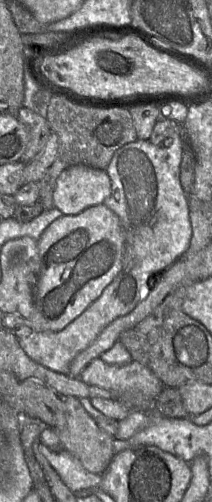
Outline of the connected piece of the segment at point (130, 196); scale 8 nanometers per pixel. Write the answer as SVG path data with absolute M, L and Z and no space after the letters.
M181 128L168 147L137 139L114 153L105 170L111 180L111 194L103 204L118 216L124 232L122 270L100 297L61 331L32 332L28 337L18 338L19 345L32 360L55 372L69 374L73 359L112 321L130 313L145 299L151 283L186 253L192 237L192 225L188 194L180 182L184 144Z

